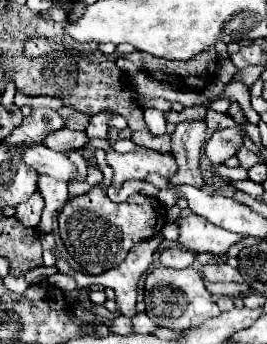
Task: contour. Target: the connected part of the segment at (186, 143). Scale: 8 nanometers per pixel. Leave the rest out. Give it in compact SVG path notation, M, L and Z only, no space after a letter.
M186 121L178 123L176 131L170 137L172 155L178 161L178 175L170 179L170 187L158 193L158 199L170 209L178 203L180 195L174 195L176 185L192 185L202 189L204 179L200 171L200 151L206 141L206 123L204 121Z

